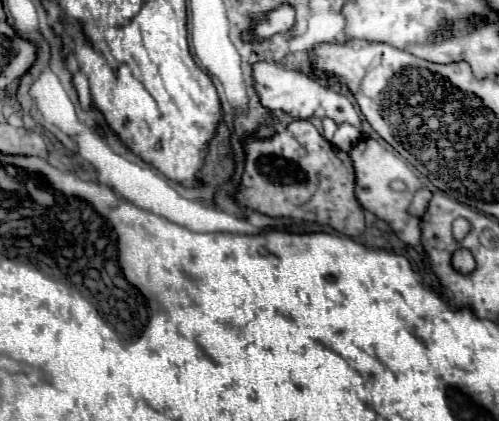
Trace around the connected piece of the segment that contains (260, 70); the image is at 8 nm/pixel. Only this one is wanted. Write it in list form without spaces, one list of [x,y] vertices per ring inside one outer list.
[[[258,62],[254,66],[254,82],[256,90],[260,94],[260,100],[266,108],[270,110],[282,110],[298,120],[304,118],[332,118],[336,124],[352,124],[360,128],[360,116],[354,108],[354,104],[348,100],[348,96],[338,94],[332,86],[322,84],[322,80],[314,74],[304,74],[300,70],[290,70],[290,68],[280,68],[280,64],[274,62]]]

